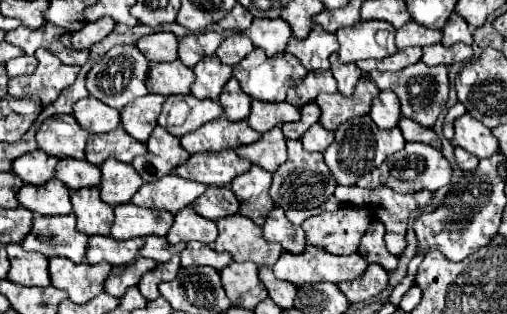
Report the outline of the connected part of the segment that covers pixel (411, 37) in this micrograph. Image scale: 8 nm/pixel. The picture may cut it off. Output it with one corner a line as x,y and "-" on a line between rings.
408,21
404,27
400,27
396,31
396,47
398,49
404,49
408,45
418,45
418,47
434,45
434,43
440,43
440,39
442,39
442,31
422,27
416,21

